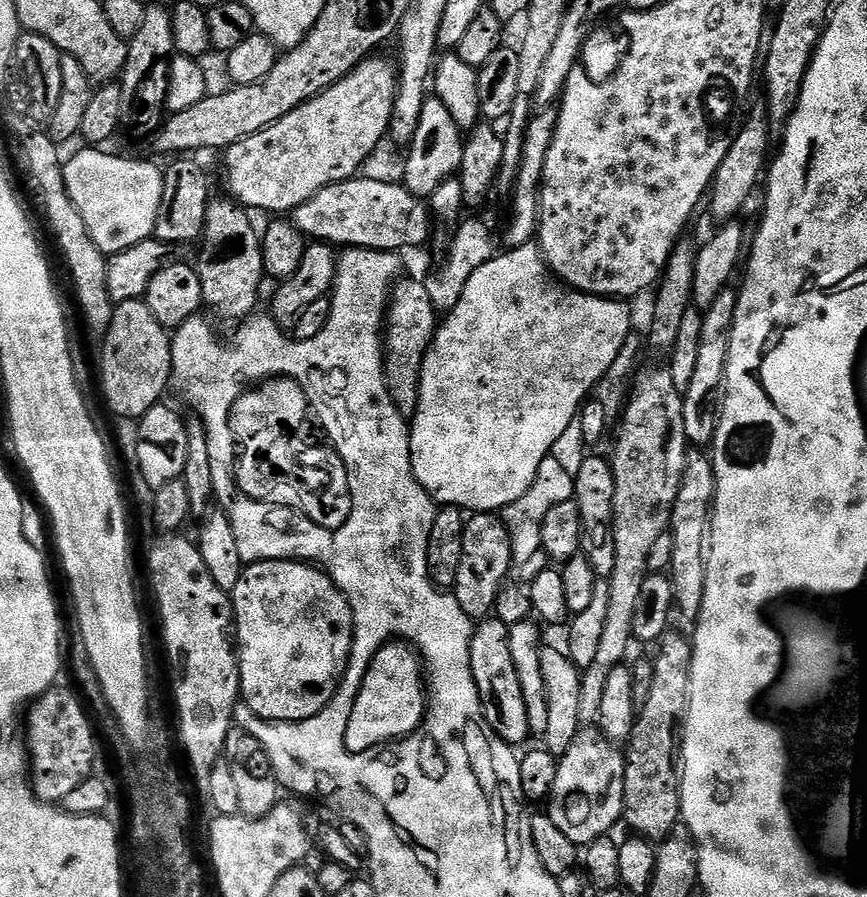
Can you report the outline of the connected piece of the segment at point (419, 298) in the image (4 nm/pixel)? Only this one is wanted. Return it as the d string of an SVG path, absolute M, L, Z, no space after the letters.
M404 278L395 285L386 309L386 327L382 332L384 377L388 383L388 393L394 406L406 418L411 418L416 412L420 371L438 327L438 311L431 304L424 283L420 278Z

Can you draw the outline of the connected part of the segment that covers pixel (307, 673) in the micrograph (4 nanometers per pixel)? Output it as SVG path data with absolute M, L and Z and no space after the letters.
M261 560L259 564L249 564L241 572L238 582L231 590L232 614L234 617L234 636L238 641L238 659L240 662L240 694L243 703L254 710L264 720L294 722L314 718L327 704L340 686L344 672L348 668L348 659L352 656L352 611L348 600L338 590L327 572L319 566L298 560Z

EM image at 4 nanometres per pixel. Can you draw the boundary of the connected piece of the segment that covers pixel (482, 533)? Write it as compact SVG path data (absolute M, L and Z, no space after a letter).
M477 512L464 522L462 534L462 562L458 562L454 595L458 606L474 622L479 622L495 609L498 594L505 587L508 571L513 571L510 534L499 515Z

